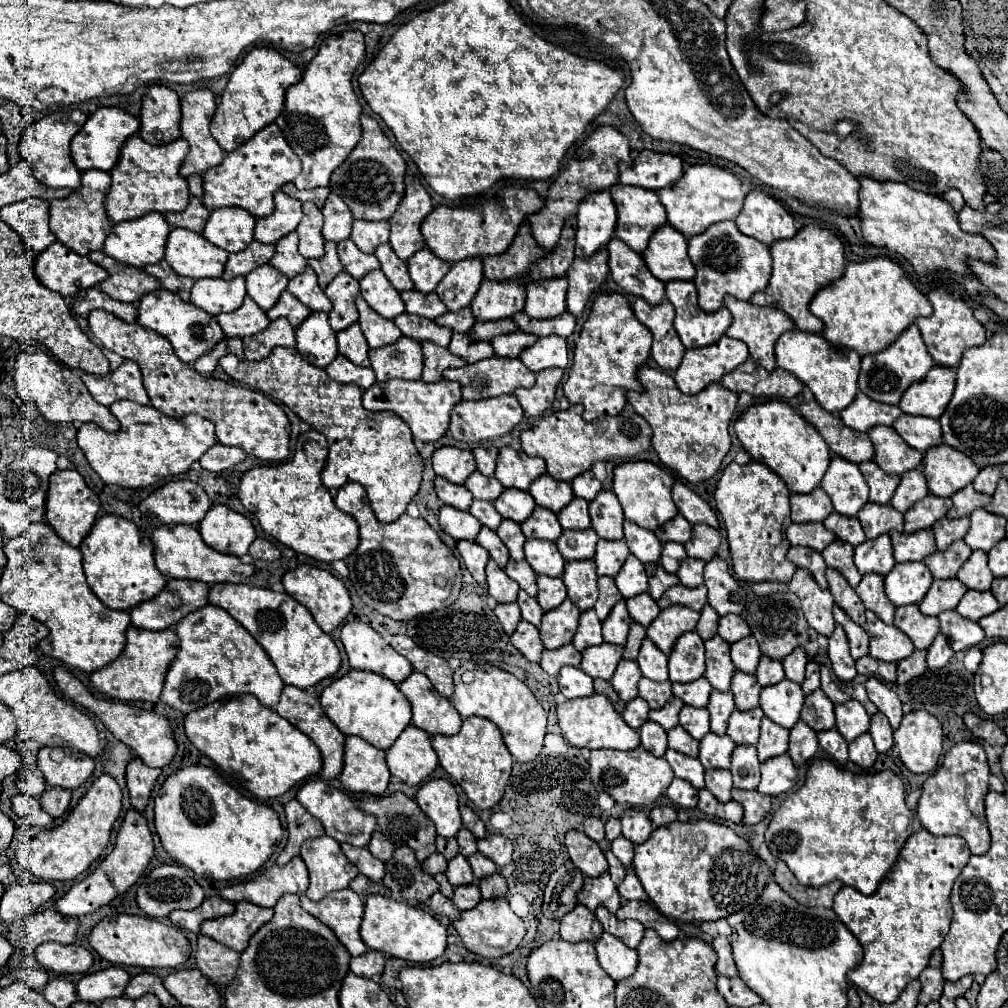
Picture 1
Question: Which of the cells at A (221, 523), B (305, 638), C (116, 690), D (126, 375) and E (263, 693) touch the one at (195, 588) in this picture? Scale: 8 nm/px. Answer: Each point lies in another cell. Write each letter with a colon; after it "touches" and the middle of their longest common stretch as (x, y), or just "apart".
A: apart
B: touches (208, 594)
C: touches (151, 629)
D: apart
E: touches (189, 613)

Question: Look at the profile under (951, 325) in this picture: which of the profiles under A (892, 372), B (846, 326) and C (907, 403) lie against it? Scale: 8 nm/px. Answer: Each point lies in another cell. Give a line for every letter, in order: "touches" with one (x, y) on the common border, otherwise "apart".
A: touches (924, 343)
B: touches (930, 305)
C: touches (944, 365)

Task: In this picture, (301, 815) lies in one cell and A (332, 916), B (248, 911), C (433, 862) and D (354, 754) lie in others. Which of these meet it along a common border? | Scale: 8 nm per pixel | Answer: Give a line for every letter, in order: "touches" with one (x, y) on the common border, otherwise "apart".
A: apart
B: apart
C: apart
D: apart

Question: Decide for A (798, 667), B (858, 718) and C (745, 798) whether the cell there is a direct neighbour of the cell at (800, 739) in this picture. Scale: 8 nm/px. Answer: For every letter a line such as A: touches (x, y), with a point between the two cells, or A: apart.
A: apart
B: apart
C: apart

